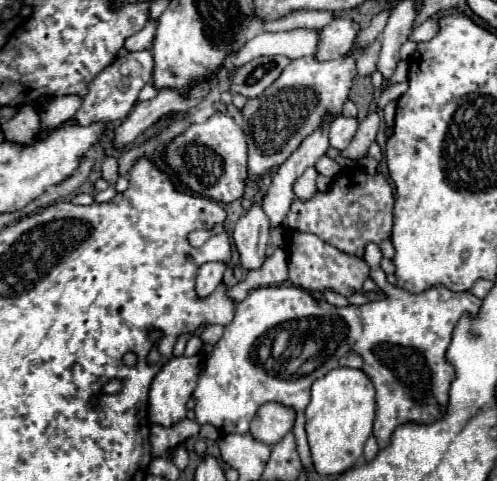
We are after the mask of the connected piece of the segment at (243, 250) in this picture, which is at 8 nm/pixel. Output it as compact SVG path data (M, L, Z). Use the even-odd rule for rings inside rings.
M252 203L252 207L246 211L244 217L238 219L234 229L234 243L240 253L240 263L246 269L258 269L262 267L270 239L272 227L270 221L262 209L260 203Z

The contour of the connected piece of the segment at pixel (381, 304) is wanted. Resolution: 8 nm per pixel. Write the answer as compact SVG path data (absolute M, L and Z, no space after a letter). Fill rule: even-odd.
M368 243L368 247L364 249L364 259L368 261L370 269L372 269L372 279L378 283L379 288L383 292L387 292L385 299L380 299L380 301L372 301L372 303L364 303L364 305L348 305L348 307L334 307L330 305L326 299L322 297L314 297L310 291L304 291L300 287L258 287L258 289L252 289L252 293L236 305L234 309L234 319L232 323L228 323L224 327L224 335L220 337L220 341L214 345L212 353L206 357L206 363L204 363L204 369L198 377L198 385L194 389L194 397L196 397L196 407L194 407L194 413L196 413L196 421L200 425L204 423L210 423L214 425L216 429L222 429L222 433L248 433L248 427L250 427L250 421L254 419L256 411L260 405L264 403L270 403L270 401L276 401L276 403L282 403L286 407L294 407L296 411L304 411L308 401L310 401L310 385L318 379L318 377L324 377L328 371L336 369L338 367L338 361L354 351L358 353L362 359L364 359L364 373L370 377L374 389L376 389L376 419L374 419L374 435L376 435L376 441L378 441L378 447L384 447L384 443L388 443L388 439L392 437L392 431L400 425L400 423L408 423L408 421L416 421L416 419L424 419L424 423L432 423L432 419L438 419L440 415L444 415L444 407L448 405L448 383L452 381L452 365L444 359L446 355L446 349L448 349L448 343L450 343L450 337L452 337L452 329L456 327L458 319L462 317L462 313L472 313L476 315L478 307L480 307L480 299L470 295L468 291L464 293L454 293L454 291L448 291L446 287L430 287L428 291L422 291L418 295L410 295L408 291L402 291L402 289L396 289L394 285L386 283L386 275L384 271L380 269L380 259L382 259L382 253L378 251L378 245L376 243ZM386 383L392 383L394 385L394 391L388 389Z

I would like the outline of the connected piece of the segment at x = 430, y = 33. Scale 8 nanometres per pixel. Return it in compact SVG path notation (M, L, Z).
M428 19L428 21L424 21L420 27L416 27L410 33L410 41L416 41L416 43L430 41L436 33L438 33L438 21L436 19Z

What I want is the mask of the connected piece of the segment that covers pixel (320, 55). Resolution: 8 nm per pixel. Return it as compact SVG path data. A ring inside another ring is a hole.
M336 17L332 23L318 31L318 51L316 61L332 61L340 59L348 53L354 37L358 33L358 25L348 17Z

